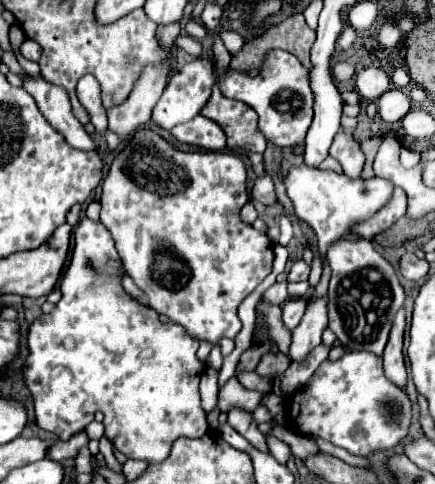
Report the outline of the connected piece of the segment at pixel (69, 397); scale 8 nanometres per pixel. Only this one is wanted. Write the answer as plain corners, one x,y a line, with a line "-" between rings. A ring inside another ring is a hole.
87,217
75,227
75,247
71,265
61,279
63,297
55,311
41,315
29,327
29,355
23,363
25,383
35,401
37,425
67,441
73,433
83,430
97,411
105,413
107,439
127,459
161,463
169,457
177,437
203,437
207,433
205,411
201,407
199,379
203,365
195,357
199,341
193,341
179,325
161,323
151,307
139,305
121,287
121,259
115,251
113,237
101,223

